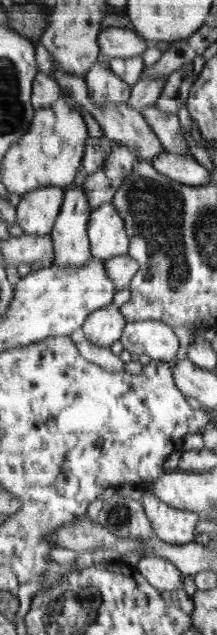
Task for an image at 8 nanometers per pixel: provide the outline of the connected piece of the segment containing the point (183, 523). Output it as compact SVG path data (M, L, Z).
M145 489L140 499L146 517L150 519L157 538L170 545L182 545L192 542L192 533L196 525L196 513L173 509L166 505L152 491Z

